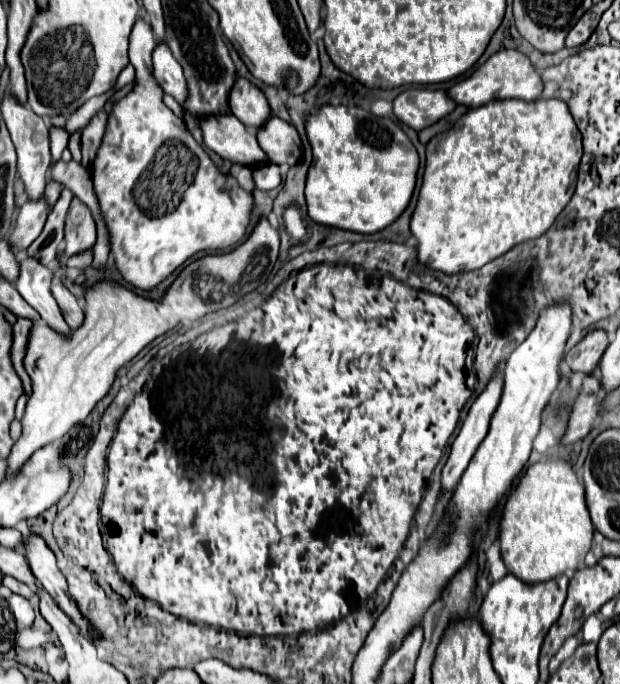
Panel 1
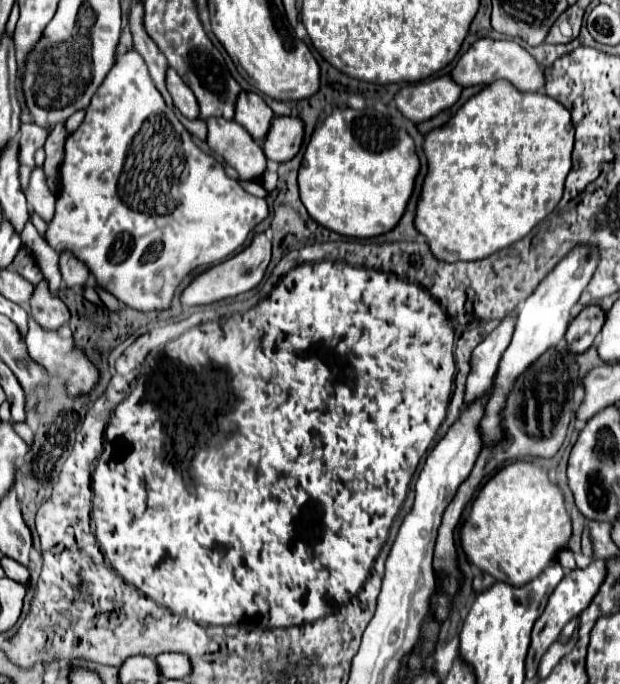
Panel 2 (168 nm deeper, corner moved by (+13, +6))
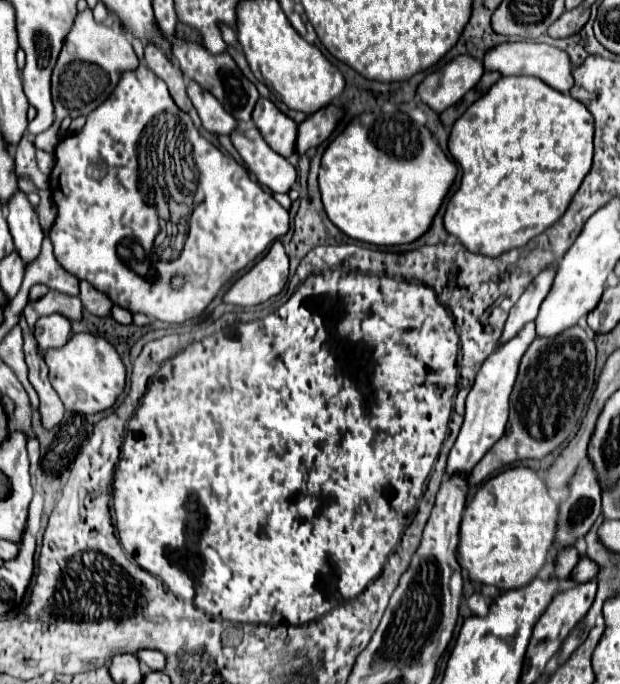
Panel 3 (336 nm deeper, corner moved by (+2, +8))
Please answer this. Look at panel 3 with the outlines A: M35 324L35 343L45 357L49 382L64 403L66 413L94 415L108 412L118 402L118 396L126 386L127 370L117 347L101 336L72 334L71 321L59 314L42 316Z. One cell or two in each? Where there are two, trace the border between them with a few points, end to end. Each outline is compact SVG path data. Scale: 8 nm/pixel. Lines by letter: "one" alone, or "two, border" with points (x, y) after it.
A: two, border (72, 334), (62, 345), (48, 350), (44, 355)

